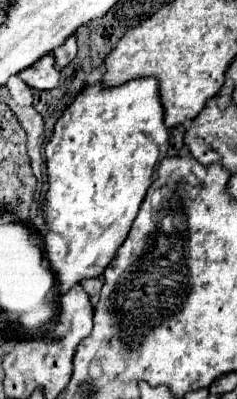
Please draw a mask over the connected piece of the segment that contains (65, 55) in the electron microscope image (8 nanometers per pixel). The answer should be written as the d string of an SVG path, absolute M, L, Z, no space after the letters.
M67 38L63 46L59 46L57 50L53 50L55 56L55 66L61 70L65 66L69 66L73 62L73 58L77 56L77 42L75 38Z

